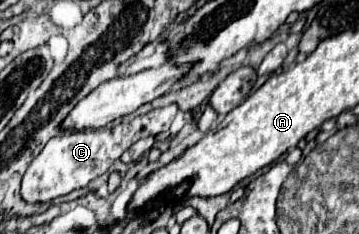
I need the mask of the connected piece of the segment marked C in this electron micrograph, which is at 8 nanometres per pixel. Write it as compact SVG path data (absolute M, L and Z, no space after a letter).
M177 104L151 110L143 116L133 120L125 120L119 126L107 126L103 130L81 130L81 132L67 132L63 136L55 136L47 142L43 152L29 164L23 182L21 182L21 198L29 204L51 202L53 198L65 196L71 190L87 186L91 180L105 174L121 154L133 146L137 140L155 136L159 132L167 132L173 118L177 114Z

